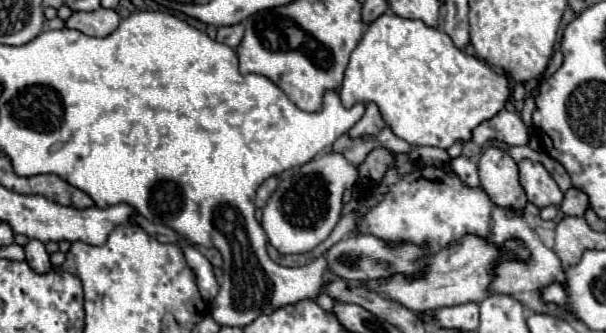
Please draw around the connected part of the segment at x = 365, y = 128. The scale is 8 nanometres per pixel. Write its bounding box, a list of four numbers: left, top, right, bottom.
[348,103,386,137]

